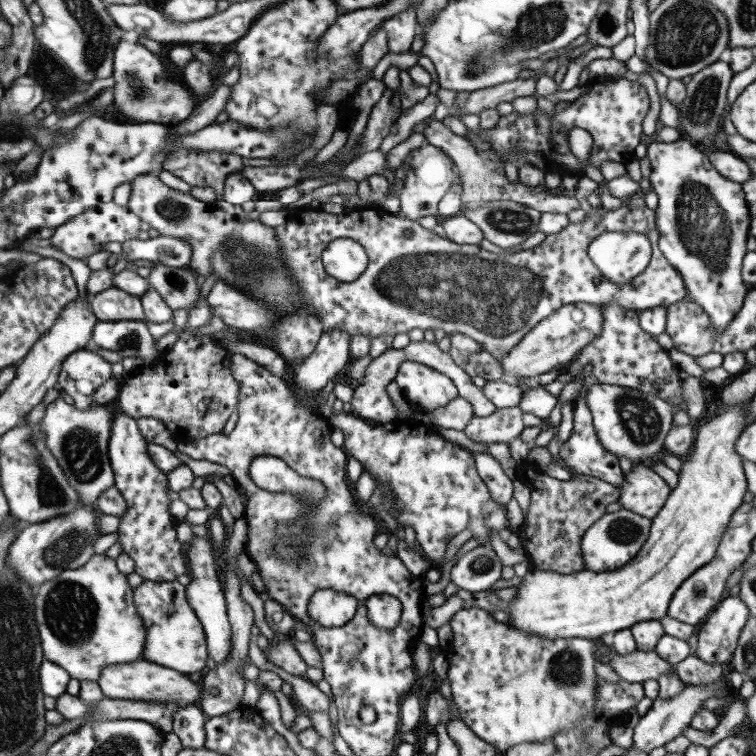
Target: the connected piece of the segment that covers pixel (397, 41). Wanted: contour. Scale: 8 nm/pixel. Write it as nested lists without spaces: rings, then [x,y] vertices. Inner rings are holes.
[[[418,5],[402,11],[400,15],[394,15],[382,23],[381,27],[386,31],[389,52],[404,54],[411,50],[411,44],[416,36],[418,26],[416,9]]]

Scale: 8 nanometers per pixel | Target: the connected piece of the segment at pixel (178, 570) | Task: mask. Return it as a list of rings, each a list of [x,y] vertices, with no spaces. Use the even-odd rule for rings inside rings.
[[[116,412],[108,449],[114,487],[128,504],[127,512],[120,516],[120,526],[116,532],[119,536],[117,542],[122,544],[122,554],[130,556],[136,564],[134,572],[143,580],[176,581],[178,576],[188,574],[188,566],[184,546],[176,539],[176,527],[180,521],[168,513],[175,495],[168,489],[168,476],[150,459],[148,444],[138,430],[135,418],[128,417],[124,412]]]

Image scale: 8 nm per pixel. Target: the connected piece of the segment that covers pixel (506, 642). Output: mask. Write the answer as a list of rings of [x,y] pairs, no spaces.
[[[475,606],[459,610],[449,622],[453,638],[446,653],[451,698],[464,724],[497,750],[507,751],[522,742],[552,740],[559,732],[573,728],[594,711],[597,689],[594,664],[600,660],[598,640],[549,639],[533,635],[496,621],[487,610]]]

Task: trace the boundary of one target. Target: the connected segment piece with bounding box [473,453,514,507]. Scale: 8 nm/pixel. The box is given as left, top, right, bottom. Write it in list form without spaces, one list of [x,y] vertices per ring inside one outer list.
[[[475,453],[473,458],[480,479],[486,484],[488,491],[490,491],[490,497],[496,503],[506,507],[510,499],[513,498],[513,481],[506,476],[500,463],[490,454]]]

